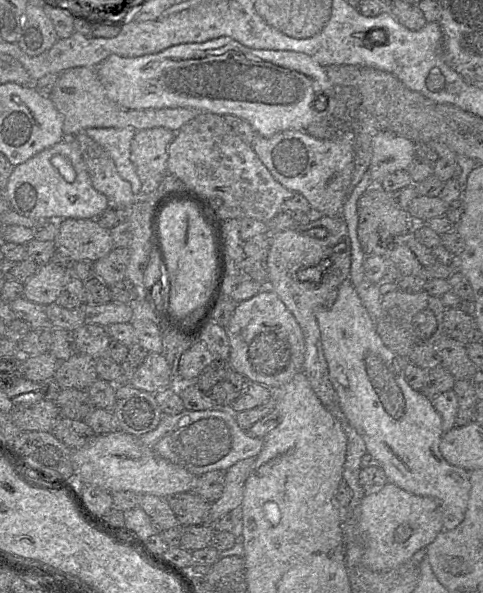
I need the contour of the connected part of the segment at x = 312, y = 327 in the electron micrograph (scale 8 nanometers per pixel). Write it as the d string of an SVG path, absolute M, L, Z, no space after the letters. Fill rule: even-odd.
M320 215L318 218L311 218L311 221L308 223L299 224L298 226L294 226L283 231L270 233L270 249L268 253L268 287L279 296L299 324L305 341L303 372L307 376L313 391L320 399L323 406L339 421L347 436L347 449L345 462L343 465L342 480L347 483L352 491L351 502L348 507L344 507L348 508L349 517L354 514L365 495L365 491L359 484L359 473L361 470L361 459L363 455L367 453L367 450L363 438L349 423L340 408L337 393L329 379L328 365L325 359L321 342L321 333L316 319L316 312L320 308L331 307L337 298L340 284L346 279L349 279L351 268L351 241L348 233L348 227L342 216Z

